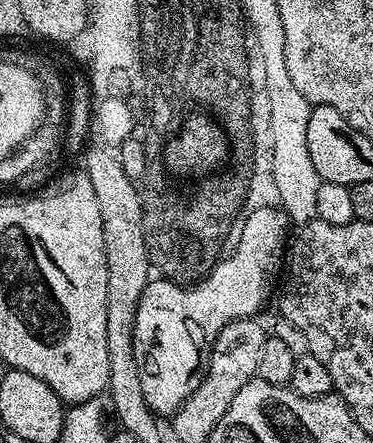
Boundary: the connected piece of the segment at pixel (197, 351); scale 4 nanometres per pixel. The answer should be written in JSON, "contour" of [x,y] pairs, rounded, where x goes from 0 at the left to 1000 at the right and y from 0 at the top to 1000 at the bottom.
{"contour":[[[700,465],[692,474],[670,479],[668,494],[646,519],[646,540],[622,558],[625,582],[601,591],[592,609],[571,616],[566,641],[528,646],[528,664],[469,659],[469,650],[416,641],[408,632],[394,641],[394,650],[383,650],[383,668],[373,668],[373,695],[362,704],[362,822],[373,822],[383,894],[413,935],[461,939],[475,932],[475,923],[507,901],[523,876],[534,876],[534,867],[550,853],[560,795],[571,788],[571,772],[595,740],[614,727],[627,727],[633,718],[681,716],[692,707],[686,700],[700,691],[700,673],[718,668],[732,616],[740,614],[743,598],[748,609],[759,591],[759,567],[769,555],[764,517],[777,501],[761,472],[735,465]]]}

